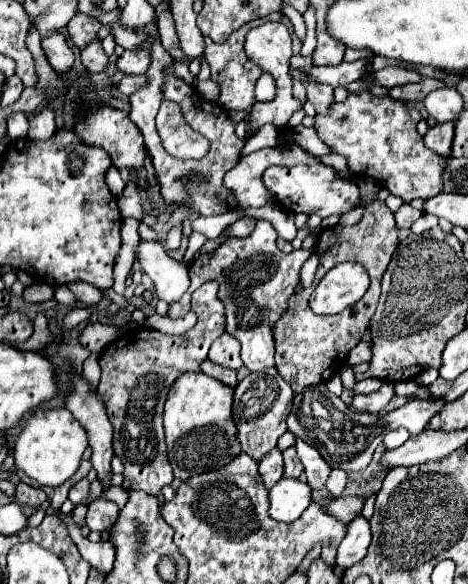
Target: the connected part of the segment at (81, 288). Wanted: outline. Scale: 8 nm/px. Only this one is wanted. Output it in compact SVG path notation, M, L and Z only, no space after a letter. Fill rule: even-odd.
M76 281L76 283L68 283L68 289L78 297L78 301L86 307L92 307L96 305L100 299L102 299L102 291L92 287L90 283L82 283L82 281Z

